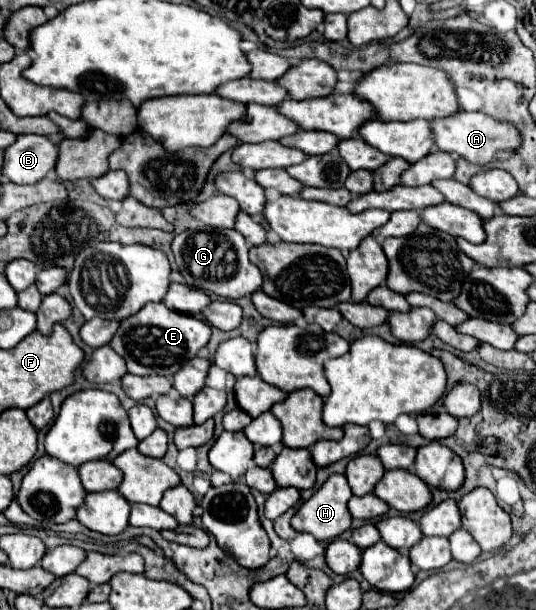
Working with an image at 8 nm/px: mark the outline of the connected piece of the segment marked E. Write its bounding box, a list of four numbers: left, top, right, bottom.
[110,301,208,377]

